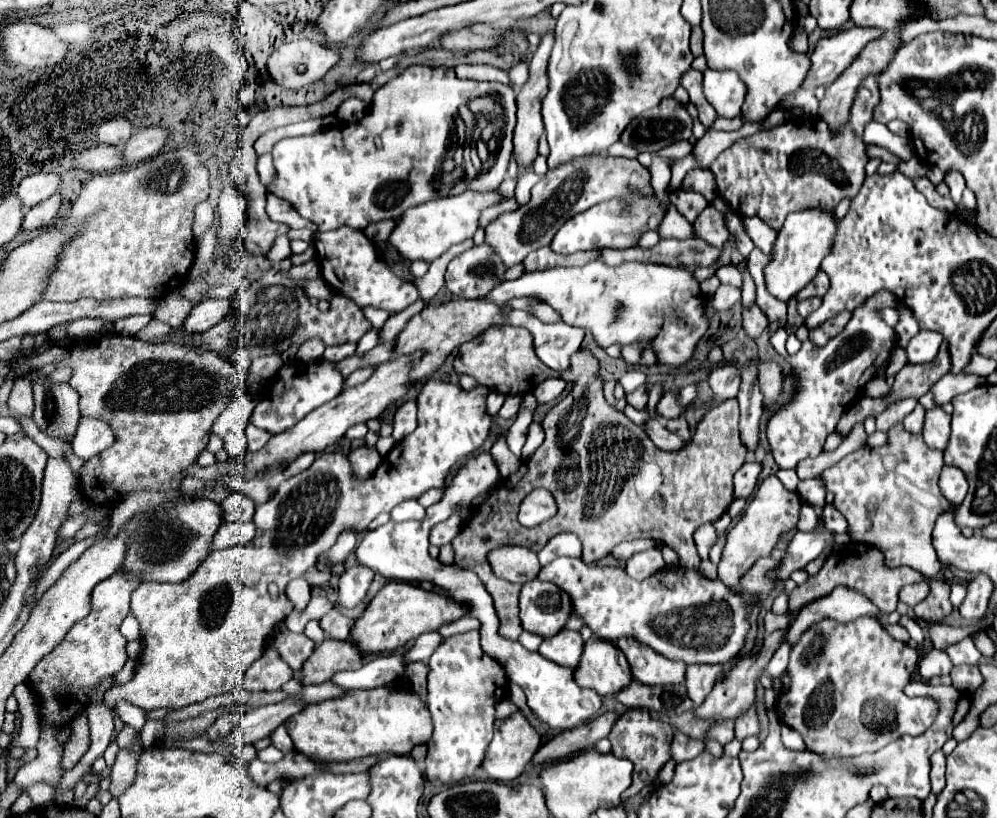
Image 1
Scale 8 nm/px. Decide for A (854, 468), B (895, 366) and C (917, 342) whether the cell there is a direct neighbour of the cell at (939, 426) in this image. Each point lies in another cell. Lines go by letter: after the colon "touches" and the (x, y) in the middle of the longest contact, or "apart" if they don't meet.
A: touches (930, 446)
B: apart
C: apart

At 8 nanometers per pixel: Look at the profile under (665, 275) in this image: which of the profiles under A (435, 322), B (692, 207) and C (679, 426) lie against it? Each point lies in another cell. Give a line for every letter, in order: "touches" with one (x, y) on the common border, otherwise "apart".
A: touches (492, 302)
B: apart
C: apart

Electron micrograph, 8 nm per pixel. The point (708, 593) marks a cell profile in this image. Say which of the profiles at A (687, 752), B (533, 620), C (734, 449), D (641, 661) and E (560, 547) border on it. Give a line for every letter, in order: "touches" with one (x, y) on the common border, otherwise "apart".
A: apart
B: touches (562, 590)
C: touches (688, 567)
D: touches (652, 648)
E: touches (560, 557)

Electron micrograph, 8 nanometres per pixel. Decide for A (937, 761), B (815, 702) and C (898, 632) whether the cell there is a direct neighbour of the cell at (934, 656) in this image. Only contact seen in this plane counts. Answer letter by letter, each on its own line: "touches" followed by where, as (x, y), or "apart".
A: apart
B: touches (917, 663)
C: apart

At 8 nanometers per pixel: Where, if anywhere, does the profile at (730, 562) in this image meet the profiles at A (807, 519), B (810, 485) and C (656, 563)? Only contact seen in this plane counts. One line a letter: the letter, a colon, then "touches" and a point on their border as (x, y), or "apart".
A: touches (799, 514)
B: touches (799, 494)
C: apart

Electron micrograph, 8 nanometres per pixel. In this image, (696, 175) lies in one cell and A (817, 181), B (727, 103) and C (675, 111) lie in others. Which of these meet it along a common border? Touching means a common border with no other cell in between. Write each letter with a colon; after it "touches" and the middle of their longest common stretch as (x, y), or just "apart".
A: touches (715, 181)
B: apart
C: apart

